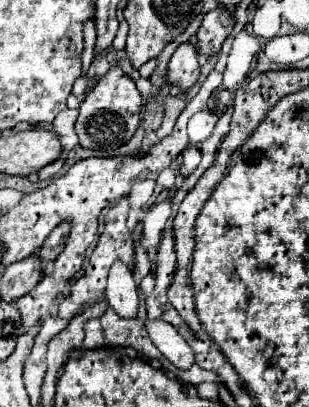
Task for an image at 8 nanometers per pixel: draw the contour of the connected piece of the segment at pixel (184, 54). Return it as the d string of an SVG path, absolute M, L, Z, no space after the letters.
M191 42L181 44L167 66L167 80L171 86L179 86L181 92L187 92L199 78L199 54L197 46Z

